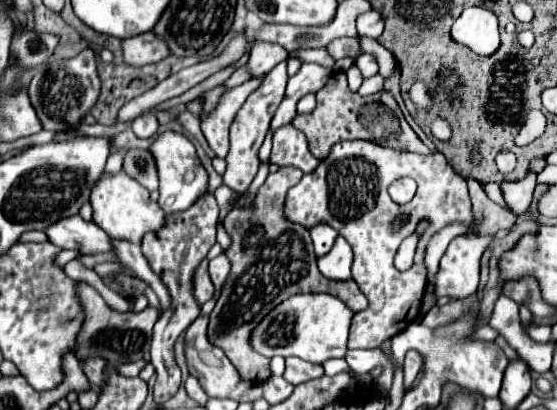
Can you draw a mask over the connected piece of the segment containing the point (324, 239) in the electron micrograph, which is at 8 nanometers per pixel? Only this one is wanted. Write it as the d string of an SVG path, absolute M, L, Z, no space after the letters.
M319 223L319 225L311 227L309 231L311 231L311 237L313 237L313 245L315 245L317 257L325 255L325 253L333 247L335 237L339 235L333 227L329 227L329 225L325 225L325 223Z

